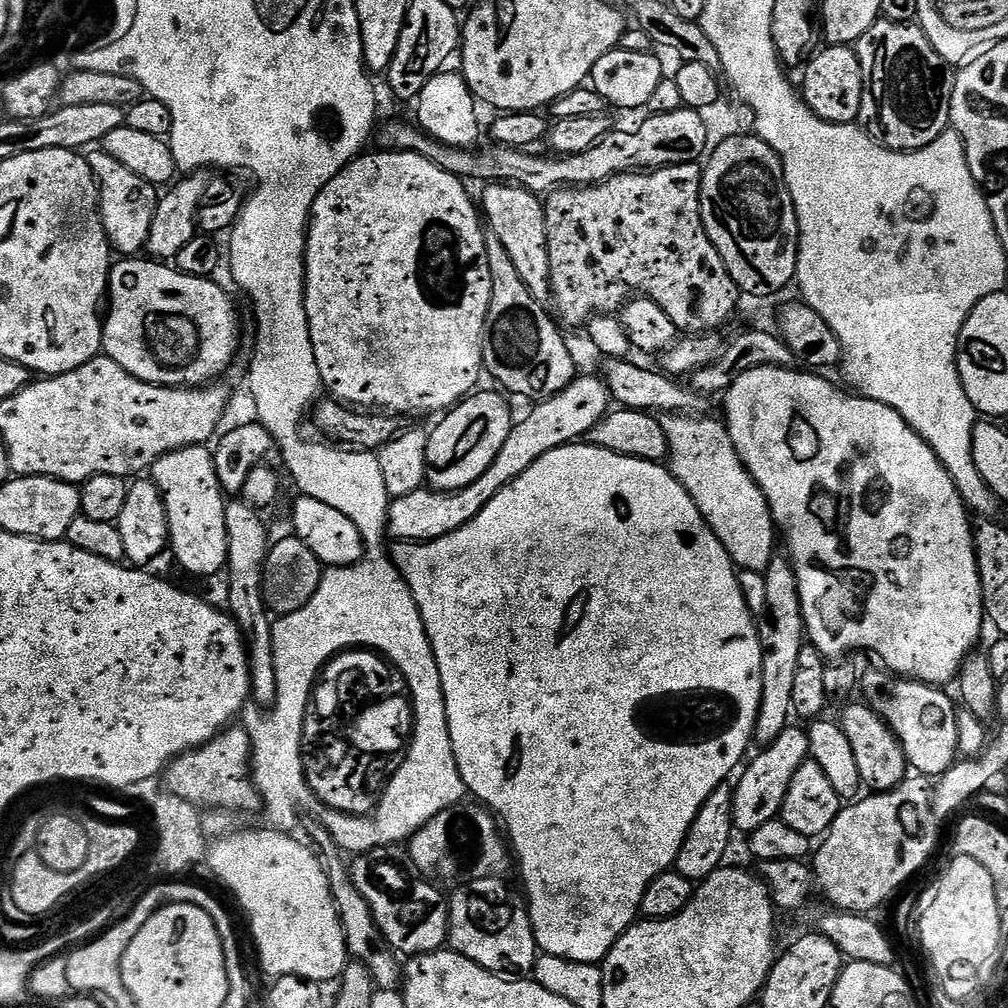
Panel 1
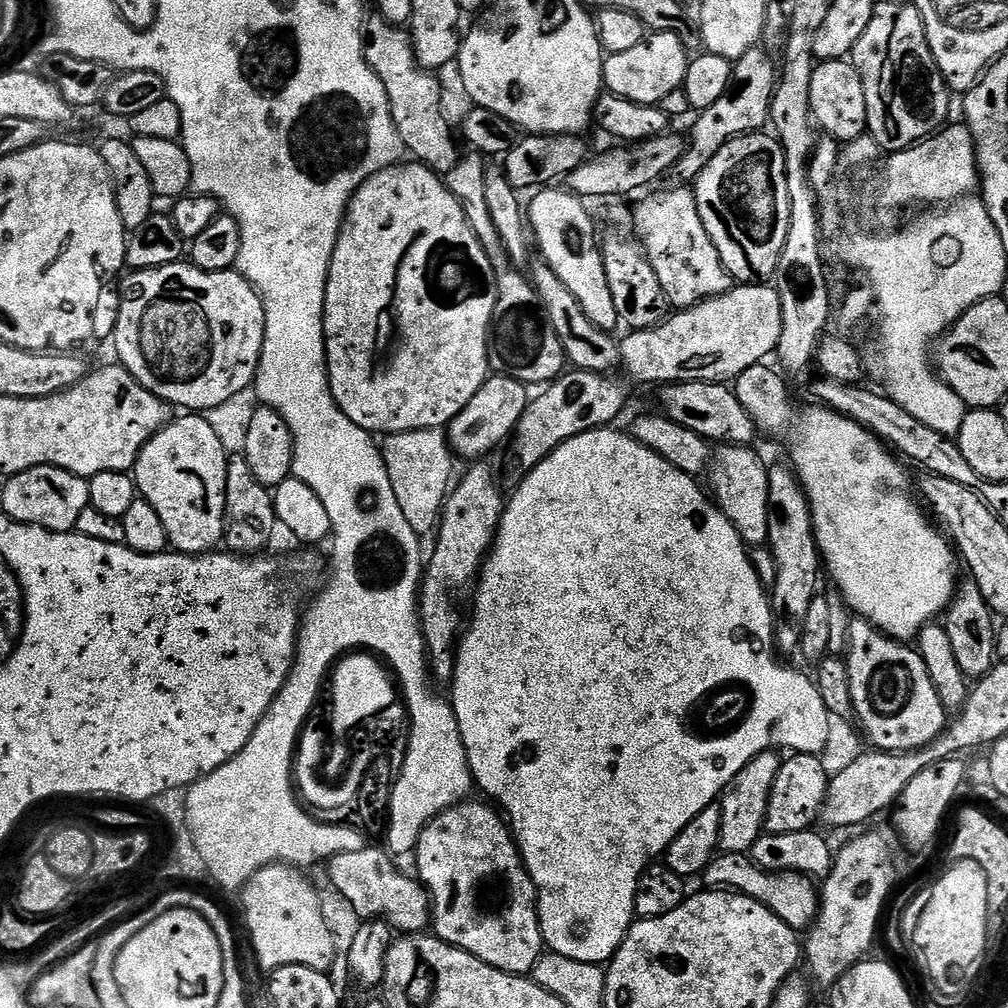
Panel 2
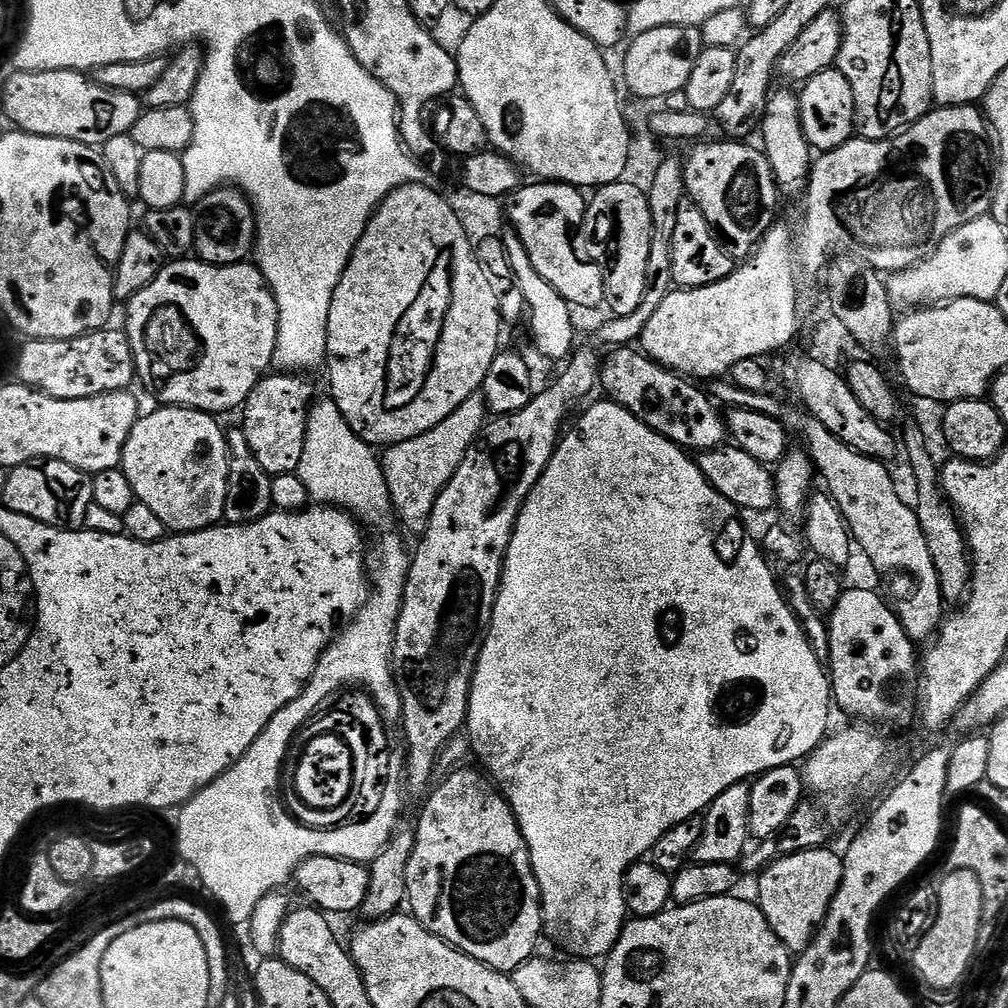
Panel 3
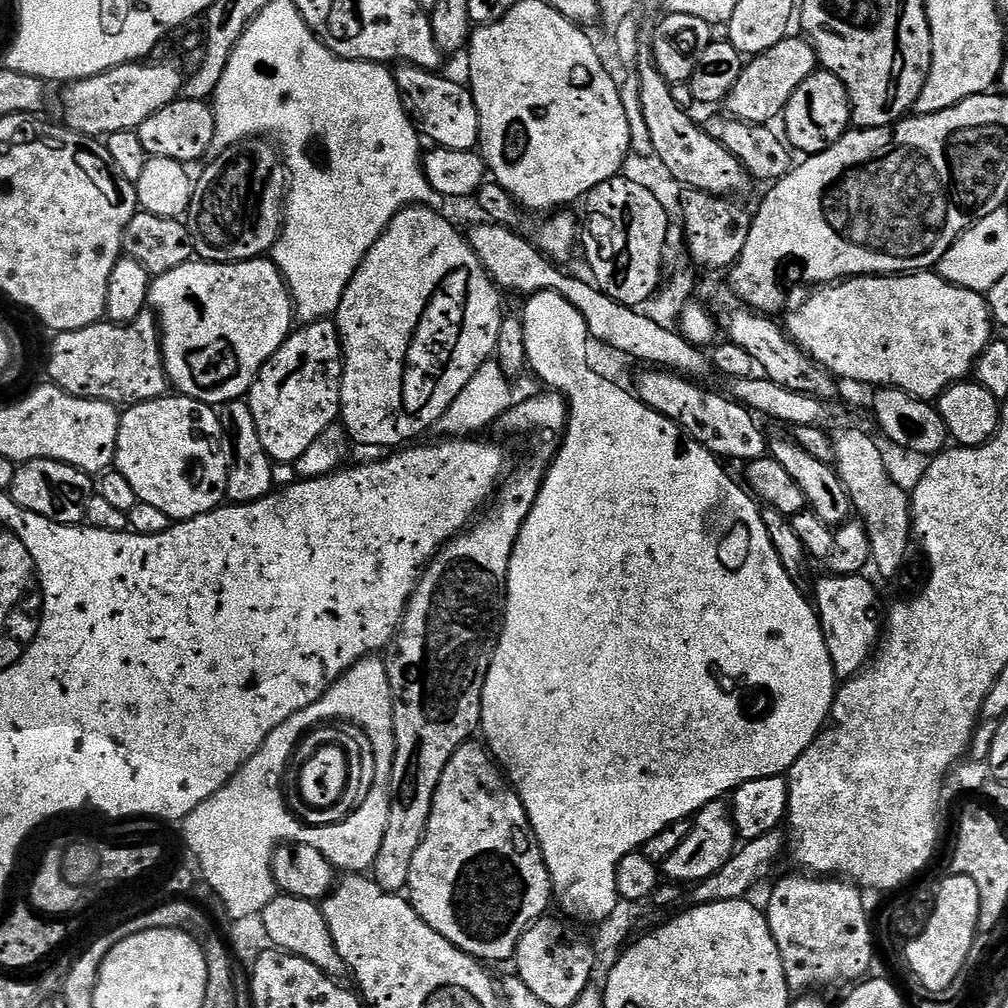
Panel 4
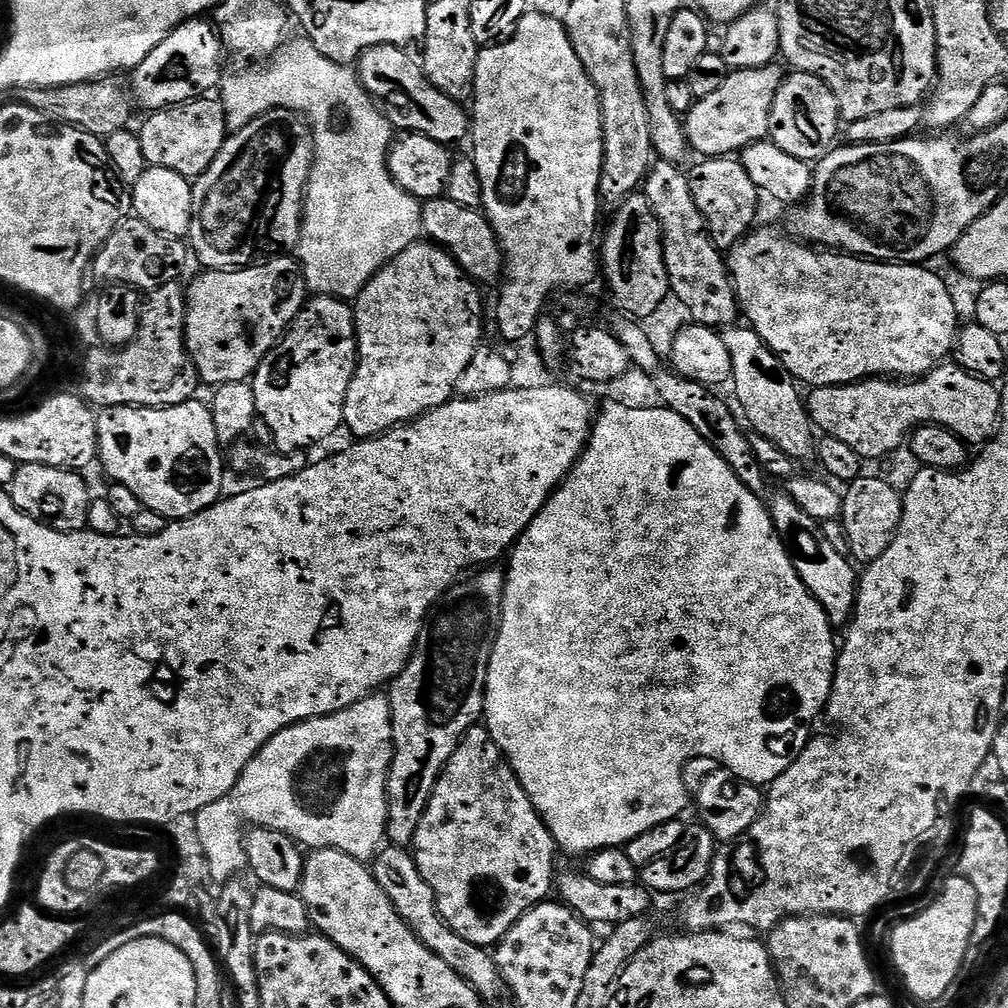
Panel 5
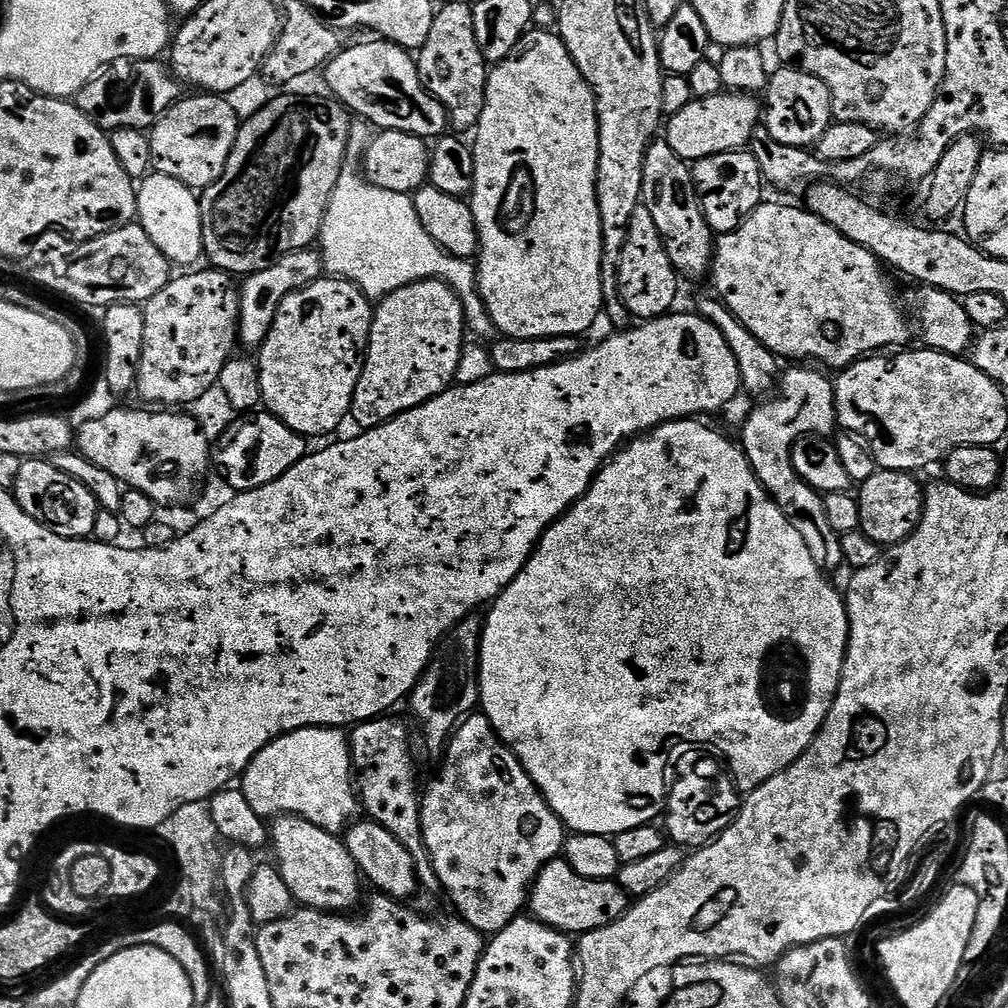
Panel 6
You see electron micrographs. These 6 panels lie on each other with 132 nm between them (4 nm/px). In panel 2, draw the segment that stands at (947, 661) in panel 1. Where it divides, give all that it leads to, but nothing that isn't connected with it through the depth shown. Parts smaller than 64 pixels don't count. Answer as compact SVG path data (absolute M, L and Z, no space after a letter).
M763 363L755 364L750 370L746 370L741 376L736 377L734 391L738 402L742 402L742 406L746 406L746 414L750 414L750 418L763 435L765 432L768 436L784 436L786 441L792 441L793 461L791 460L791 463L794 465L795 474L800 479L800 484L808 496L808 505L812 508L812 524L816 528L816 544L820 548L823 567L827 570L827 573L829 570L832 574L832 578L837 584L835 584L835 587L848 603L849 609L857 617L869 620L875 628L880 629L884 635L891 636L894 640L901 642L915 641L921 630L928 624L933 623L945 611L952 600L952 596L955 595L958 589L958 583L956 583L956 562L958 564L958 556L950 543L949 537L932 520L933 525L924 517L924 512L920 509L921 501L914 495L913 485L911 483L908 485L908 472L903 468L905 465L893 455L884 441L879 440L870 430L858 426L858 422L848 420L845 416L837 414L837 412L829 412L823 406L806 409L804 420L792 420L792 396L788 393L787 384L789 381L775 367L773 367L774 369L764 367L768 366L765 366Z

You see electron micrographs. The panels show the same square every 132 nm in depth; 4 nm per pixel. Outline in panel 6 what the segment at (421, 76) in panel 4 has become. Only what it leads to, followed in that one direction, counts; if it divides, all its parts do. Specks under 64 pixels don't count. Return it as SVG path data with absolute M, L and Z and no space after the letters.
M368 38L365 44L356 44L353 48L345 47L328 61L323 69L322 77L328 83L333 97L344 105L349 113L357 112L361 121L367 122L373 129L387 130L393 128L406 134L439 138L449 131L450 121L448 111L428 92L428 87L422 82L420 70L413 53L400 44L383 38Z

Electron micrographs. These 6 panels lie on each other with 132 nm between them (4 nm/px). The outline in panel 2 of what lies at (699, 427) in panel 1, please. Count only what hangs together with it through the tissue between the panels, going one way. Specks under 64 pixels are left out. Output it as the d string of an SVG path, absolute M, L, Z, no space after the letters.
M729 444L715 449L710 465L710 477L712 476L711 495L714 497L714 503L717 508L730 518L730 522L738 530L738 534L744 539L744 543L749 546L755 544L768 544L768 469L767 463L760 461L760 456L748 446L738 444Z

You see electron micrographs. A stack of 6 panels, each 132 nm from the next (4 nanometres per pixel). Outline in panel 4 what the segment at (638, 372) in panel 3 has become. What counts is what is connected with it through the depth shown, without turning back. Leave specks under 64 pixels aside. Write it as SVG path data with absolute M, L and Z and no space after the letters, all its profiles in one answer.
M644 370L636 380L634 392L647 408L673 420L689 438L710 450L716 457L725 461L761 460L769 451L769 441L763 430L756 425L757 417L719 391L706 392L702 388L705 387L666 370Z

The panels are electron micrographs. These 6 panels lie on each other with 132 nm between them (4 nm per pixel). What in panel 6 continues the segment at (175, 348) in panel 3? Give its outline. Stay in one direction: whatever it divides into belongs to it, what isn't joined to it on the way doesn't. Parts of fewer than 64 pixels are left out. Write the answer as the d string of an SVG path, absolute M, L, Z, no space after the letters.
M305 250L303 252L291 252L271 264L266 270L255 272L243 281L240 288L240 327L238 329L238 340L252 350L259 349L265 338L270 334L272 324L276 320L276 311L282 301L291 294L321 279L325 271L324 261L316 250Z

